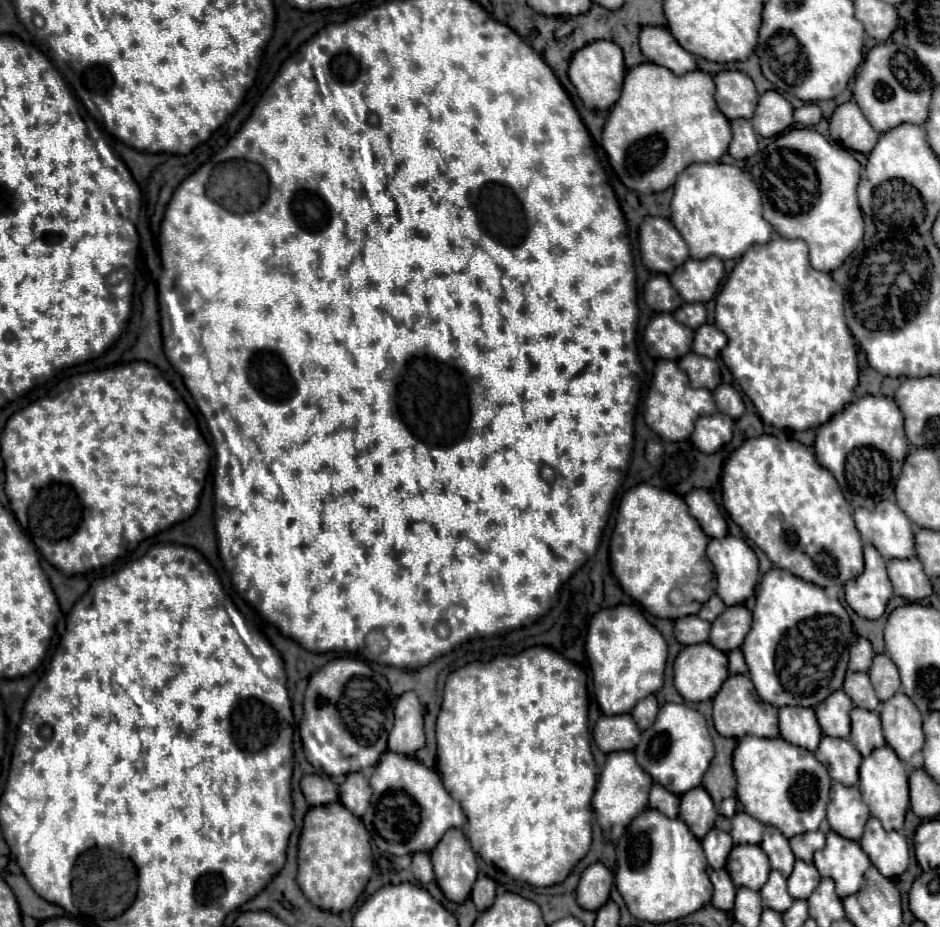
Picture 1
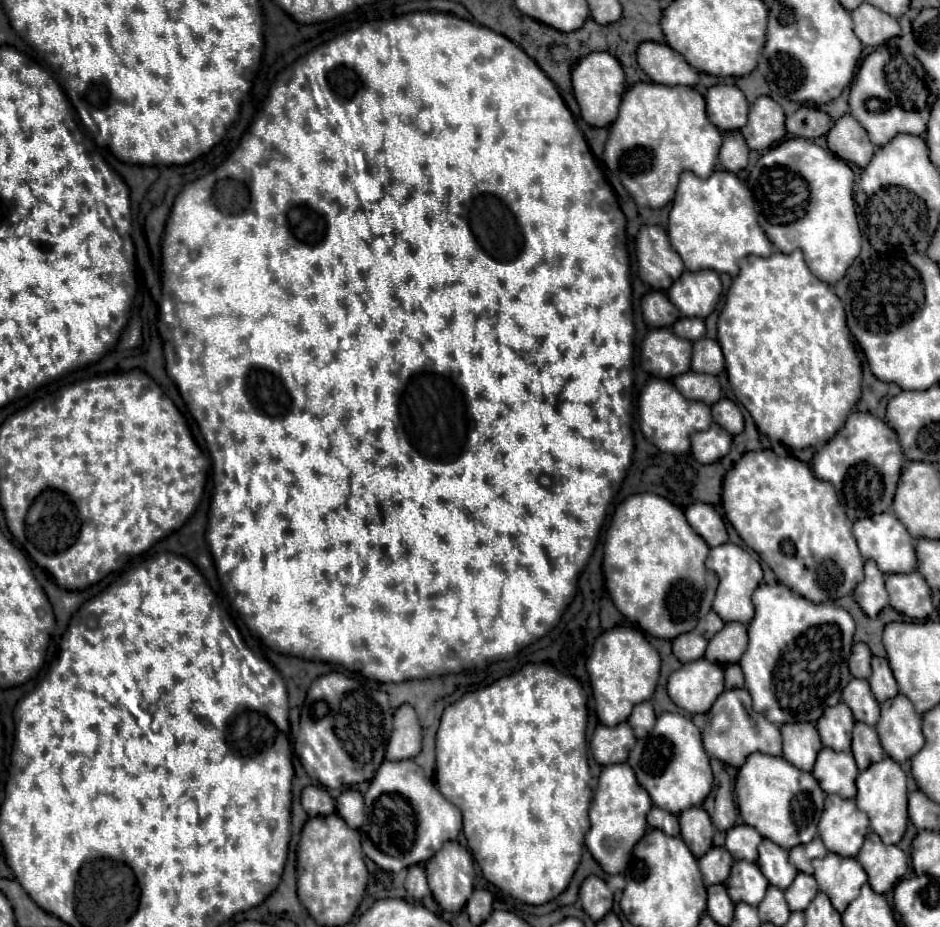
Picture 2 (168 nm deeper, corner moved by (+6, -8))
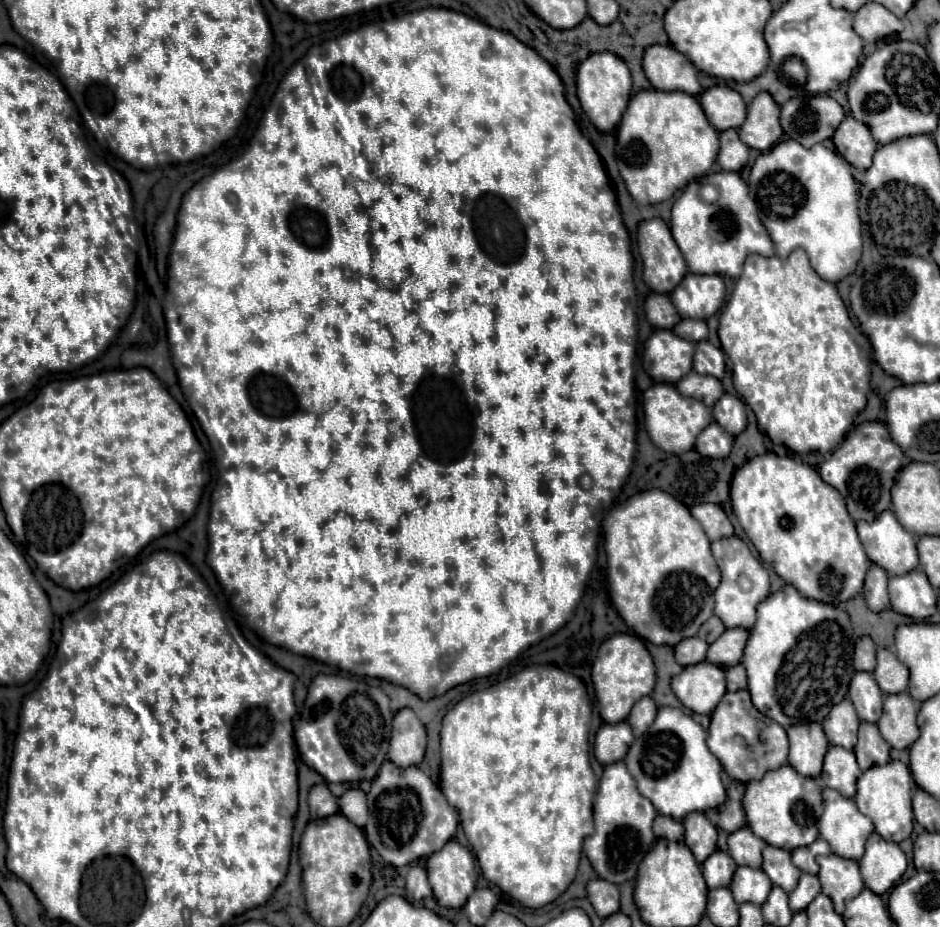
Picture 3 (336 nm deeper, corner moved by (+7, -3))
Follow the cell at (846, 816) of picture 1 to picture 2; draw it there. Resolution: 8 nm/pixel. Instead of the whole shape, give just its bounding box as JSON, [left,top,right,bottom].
[818,794,868,858]

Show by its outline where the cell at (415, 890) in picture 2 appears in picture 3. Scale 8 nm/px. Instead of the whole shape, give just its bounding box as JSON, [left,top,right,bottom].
[407,865,431,905]

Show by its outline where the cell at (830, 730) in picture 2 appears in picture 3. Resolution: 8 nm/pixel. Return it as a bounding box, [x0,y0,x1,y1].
[823,699,859,749]

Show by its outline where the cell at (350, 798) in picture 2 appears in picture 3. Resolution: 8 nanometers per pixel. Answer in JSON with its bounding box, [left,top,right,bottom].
[339,787,367,827]

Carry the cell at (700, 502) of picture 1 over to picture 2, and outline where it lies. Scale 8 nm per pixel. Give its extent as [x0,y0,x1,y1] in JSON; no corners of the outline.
[684,502,728,546]

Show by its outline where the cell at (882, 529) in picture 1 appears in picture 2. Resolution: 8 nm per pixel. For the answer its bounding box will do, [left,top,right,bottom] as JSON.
[852,512,916,574]

